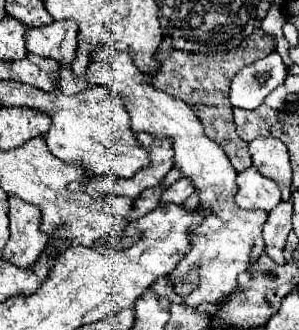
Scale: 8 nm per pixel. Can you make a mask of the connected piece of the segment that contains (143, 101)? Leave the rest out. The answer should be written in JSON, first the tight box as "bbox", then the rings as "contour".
{"bbox":[56,46,266,308],"contour":[[[102,46],[95,50],[90,68],[82,78],[78,78],[74,72],[70,72],[68,66],[60,66],[56,86],[62,94],[76,94],[78,90],[90,86],[90,84],[102,84],[116,92],[130,114],[130,126],[134,132],[150,132],[154,136],[170,136],[172,148],[174,148],[174,164],[180,166],[182,176],[188,176],[194,180],[196,188],[200,190],[200,204],[204,208],[214,208],[210,216],[194,230],[192,234],[192,250],[184,256],[184,260],[178,264],[170,280],[174,284],[184,282],[188,272],[196,266],[200,272],[200,286],[182,296],[182,304],[190,308],[198,308],[202,302],[210,304],[224,304],[232,292],[238,288],[238,274],[246,272],[250,264],[262,256],[264,252],[264,240],[262,240],[262,226],[266,220],[266,212],[260,210],[242,210],[236,206],[236,170],[232,168],[228,156],[224,150],[212,142],[204,134],[204,126],[198,120],[198,116],[184,104],[182,100],[176,100],[164,92],[158,92],[150,86],[150,78],[144,76],[132,58],[120,50],[109,46]]]}

